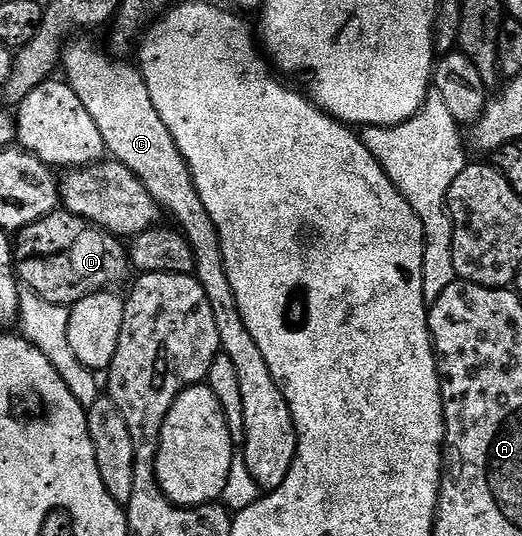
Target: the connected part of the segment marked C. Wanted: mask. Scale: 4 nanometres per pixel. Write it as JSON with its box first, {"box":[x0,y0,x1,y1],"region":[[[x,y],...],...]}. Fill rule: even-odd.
{"box":[60,37,298,493],"region":[[[86,37],[75,38],[65,48],[60,64],[61,70],[66,70],[65,82],[70,84],[76,97],[80,97],[92,121],[96,121],[96,129],[100,129],[100,137],[104,137],[107,152],[117,162],[132,169],[132,173],[148,189],[148,193],[152,193],[163,212],[175,219],[173,222],[188,245],[192,245],[192,253],[196,257],[193,276],[200,281],[200,285],[204,285],[204,293],[208,293],[212,314],[216,317],[216,329],[220,332],[221,354],[232,360],[236,377],[240,381],[246,438],[240,450],[244,453],[248,472],[252,473],[256,485],[266,493],[275,491],[284,485],[288,469],[292,469],[298,448],[298,434],[288,409],[288,401],[284,401],[284,393],[276,385],[268,369],[268,361],[264,361],[264,353],[260,353],[256,341],[252,341],[252,333],[248,333],[248,325],[244,325],[244,317],[240,317],[236,293],[232,293],[232,281],[228,281],[216,225],[212,217],[208,217],[204,201],[200,201],[190,167],[184,161],[176,141],[172,141],[168,125],[160,121],[160,113],[156,113],[156,105],[152,105],[152,97],[148,94],[148,85],[141,70],[133,62],[125,63],[122,60],[125,58],[105,55],[98,51],[92,40],[82,38]]]}

